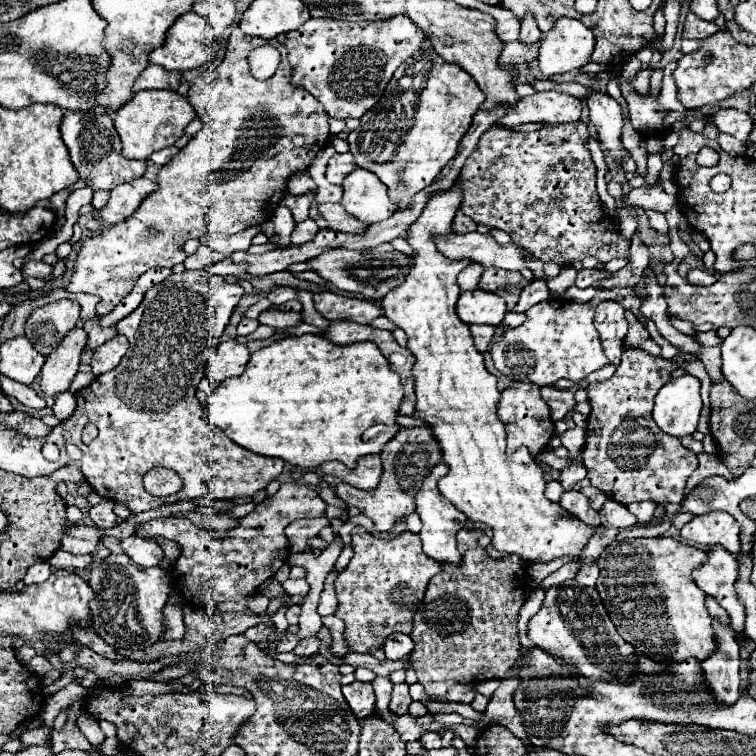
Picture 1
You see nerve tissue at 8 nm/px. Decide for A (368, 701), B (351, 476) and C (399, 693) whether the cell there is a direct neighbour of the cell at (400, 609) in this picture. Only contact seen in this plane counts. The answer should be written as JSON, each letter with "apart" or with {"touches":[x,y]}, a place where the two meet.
{"A":"apart","B":"apart","C":"apart"}

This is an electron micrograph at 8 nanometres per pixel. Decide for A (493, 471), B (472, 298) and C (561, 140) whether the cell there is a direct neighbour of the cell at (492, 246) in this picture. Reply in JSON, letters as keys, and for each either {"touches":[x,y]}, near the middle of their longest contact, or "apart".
{"A":{"touches":[445,254]},"B":"apart","C":{"touches":[518,244]}}

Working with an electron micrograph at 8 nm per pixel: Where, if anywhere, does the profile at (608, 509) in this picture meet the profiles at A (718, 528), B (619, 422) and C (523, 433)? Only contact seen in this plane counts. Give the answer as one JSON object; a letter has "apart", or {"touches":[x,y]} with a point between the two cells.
{"A":"apart","B":{"touches":[618,501]},"C":"apart"}

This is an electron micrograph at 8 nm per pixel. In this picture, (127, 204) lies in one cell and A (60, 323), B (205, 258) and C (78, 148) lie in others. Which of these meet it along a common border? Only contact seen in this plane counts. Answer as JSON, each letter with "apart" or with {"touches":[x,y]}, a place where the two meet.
{"A":"apart","B":"apart","C":{"touches":[126,182]}}

